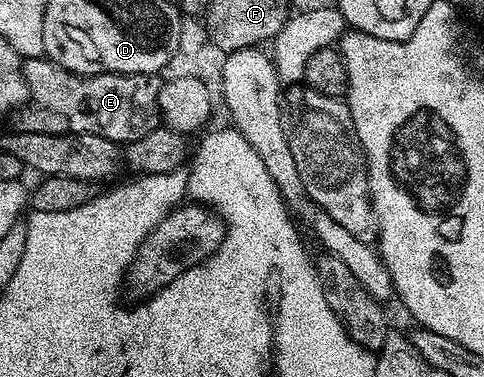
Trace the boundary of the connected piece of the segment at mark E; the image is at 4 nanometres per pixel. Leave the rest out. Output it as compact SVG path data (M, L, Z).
M42 57L28 58L23 65L23 76L31 102L17 115L18 126L24 131L53 135L66 132L99 134L113 143L126 145L160 126L159 91L163 88L164 80L158 74L79 75Z

